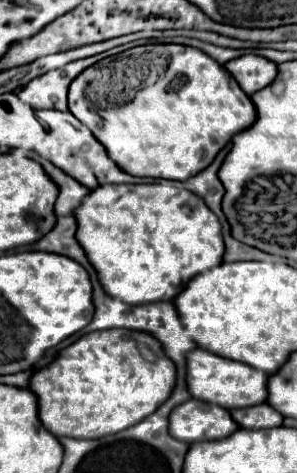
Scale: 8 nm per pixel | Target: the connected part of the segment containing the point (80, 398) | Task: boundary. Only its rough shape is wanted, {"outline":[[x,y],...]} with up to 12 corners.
{"outline":[[131,329],[87,333],[31,377],[57,437],[161,407],[177,367]]}

